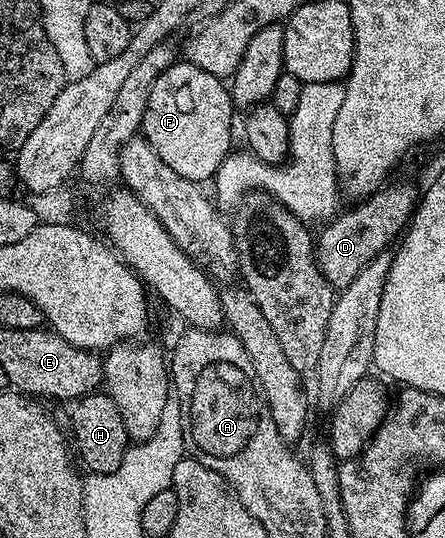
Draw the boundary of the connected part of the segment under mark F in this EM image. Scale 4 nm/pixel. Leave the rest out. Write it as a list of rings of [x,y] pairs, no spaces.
[[[176,62],[153,82],[149,90],[149,102],[145,106],[141,135],[161,154],[161,162],[181,174],[181,178],[189,178],[196,182],[210,181],[221,162],[232,151],[231,145],[231,94],[228,85],[220,77],[201,70],[190,62]]]

